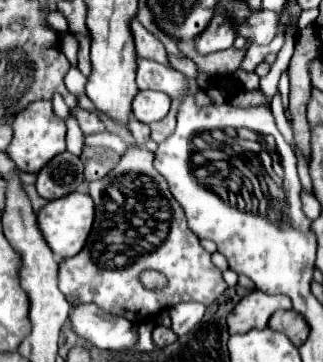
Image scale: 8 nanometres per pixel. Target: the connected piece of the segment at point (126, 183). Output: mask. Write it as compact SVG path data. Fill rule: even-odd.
M129 146L119 164L107 176L89 184L89 196L95 202L95 222L91 234L77 256L59 262L59 288L71 306L79 302L93 302L109 314L121 314L133 324L141 324L145 318L153 318L161 310L179 302L201 302L209 306L227 290L221 270L211 262L211 254L189 230L183 208L173 198L165 178L153 168L153 160L155 154L147 148ZM143 270L157 270L165 274L167 284L159 290L145 288L139 278Z

